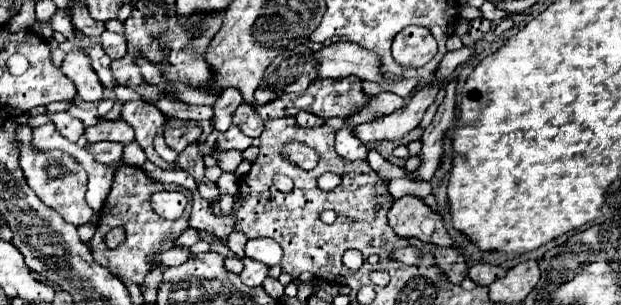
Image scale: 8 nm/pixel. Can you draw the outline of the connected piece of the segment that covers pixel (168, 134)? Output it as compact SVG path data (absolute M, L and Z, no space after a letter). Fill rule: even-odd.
M189 122L185 128L171 128L169 124L165 126L165 142L177 154L183 152L189 144L197 142L199 136L201 136L201 128L195 122Z

